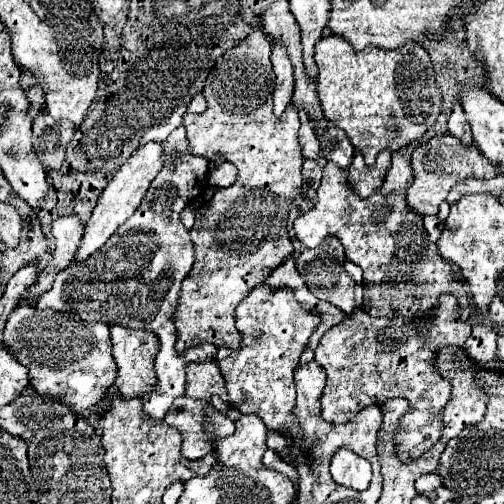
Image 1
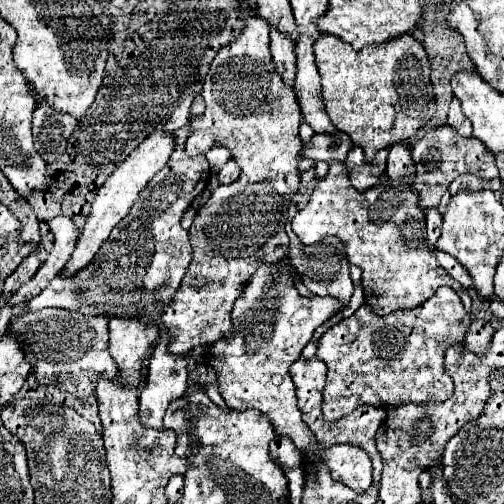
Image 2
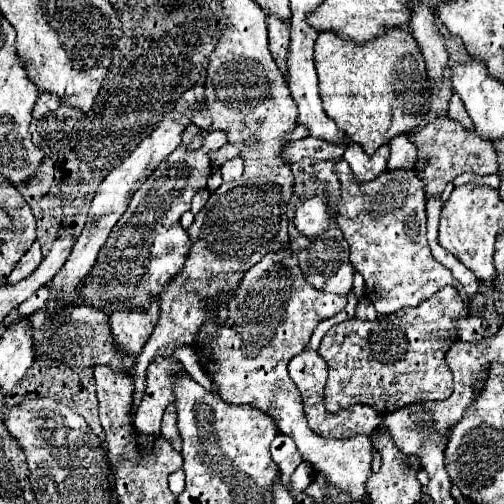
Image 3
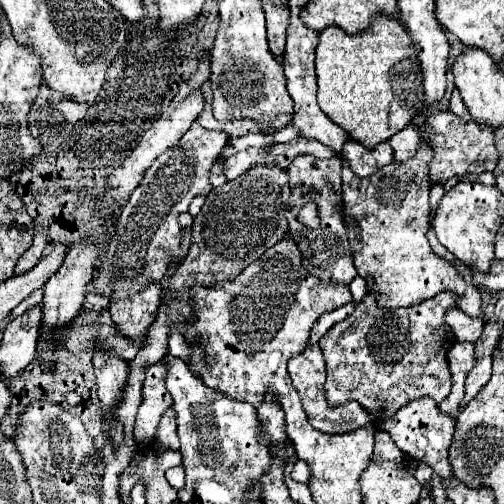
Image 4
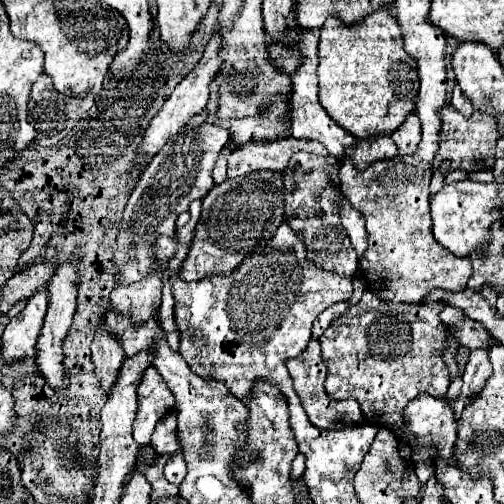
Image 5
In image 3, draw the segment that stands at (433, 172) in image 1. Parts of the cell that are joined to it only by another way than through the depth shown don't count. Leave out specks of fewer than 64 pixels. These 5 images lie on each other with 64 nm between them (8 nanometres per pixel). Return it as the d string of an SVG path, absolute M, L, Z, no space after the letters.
M438 116L432 122L428 122L424 128L420 128L414 134L414 144L418 146L418 172L424 178L426 196L438 196L442 194L444 186L452 182L462 172L472 174L498 174L498 162L496 162L496 150L492 142L480 134L474 132L474 128L464 128L456 120L450 120L448 116Z

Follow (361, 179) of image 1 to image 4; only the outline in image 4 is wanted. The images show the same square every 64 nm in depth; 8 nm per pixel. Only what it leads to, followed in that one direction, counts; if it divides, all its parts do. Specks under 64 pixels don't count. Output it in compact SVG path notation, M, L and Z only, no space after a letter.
M346 142L342 148L342 158L348 160L350 168L356 172L356 176L364 178L376 172L376 168L390 164L394 160L394 152L390 142L380 142L376 148L366 148L360 142Z

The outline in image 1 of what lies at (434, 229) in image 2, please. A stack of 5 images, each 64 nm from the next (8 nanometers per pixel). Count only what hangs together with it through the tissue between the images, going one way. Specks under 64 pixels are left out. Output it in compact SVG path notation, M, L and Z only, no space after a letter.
M429 215L423 217L423 222L429 240L436 242L440 238L440 234L442 234L442 228L444 228L442 220L437 215Z

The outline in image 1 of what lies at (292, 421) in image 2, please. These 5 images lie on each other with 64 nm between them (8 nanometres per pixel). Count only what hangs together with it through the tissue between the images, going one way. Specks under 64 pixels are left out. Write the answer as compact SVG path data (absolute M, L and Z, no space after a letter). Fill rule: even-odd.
M266 278L258 284L236 308L236 328L240 330L240 348L232 350L220 346L214 362L218 364L230 404L242 414L256 414L264 420L264 424L274 432L290 432L290 436L300 436L300 422L294 414L296 406L296 386L294 386L294 368L298 366L300 354L304 352L308 338L312 336L316 324L320 324L320 312L306 310L294 298L292 288L270 288ZM340 448L334 452L330 460L330 474L334 482L352 490L366 490L372 476L368 460L348 448Z

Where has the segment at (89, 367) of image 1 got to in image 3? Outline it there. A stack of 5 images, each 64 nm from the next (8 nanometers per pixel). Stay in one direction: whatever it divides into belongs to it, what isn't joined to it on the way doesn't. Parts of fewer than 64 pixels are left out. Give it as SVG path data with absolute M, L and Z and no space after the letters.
M86 304L76 306L72 312L62 314L46 314L46 312L34 312L32 314L32 326L34 326L34 354L42 360L62 360L64 364L72 366L96 366L96 364L108 364L112 368L124 368L128 370L128 364L134 362L132 356L126 356L118 350L112 330L110 330L110 318L106 312L90 308Z

